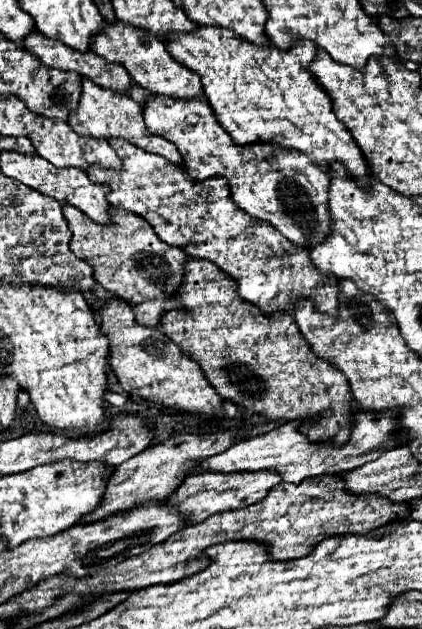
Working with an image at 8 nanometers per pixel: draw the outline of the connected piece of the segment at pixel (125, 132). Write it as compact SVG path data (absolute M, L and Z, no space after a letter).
M81 78L81 98L79 98L79 106L75 112L69 114L69 126L81 134L81 136L93 136L93 138L113 138L113 136L119 136L119 138L125 138L129 140L131 144L147 150L147 152L153 152L153 154L161 154L165 156L167 160L175 162L177 166L181 166L181 154L179 150L167 142L165 138L161 136L155 136L147 130L145 122L143 122L143 108L131 100L129 94L119 94L115 90L109 90L109 88L101 88L97 86L95 82L91 82L89 78Z

